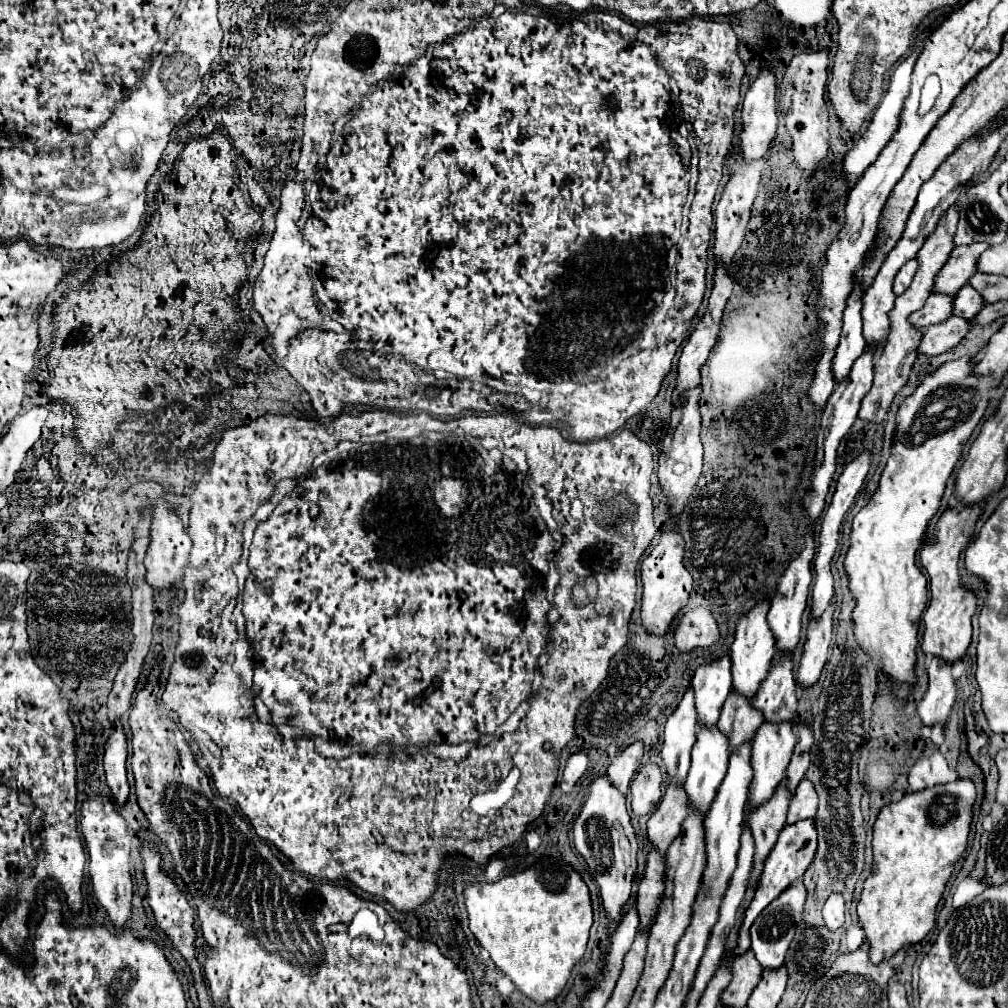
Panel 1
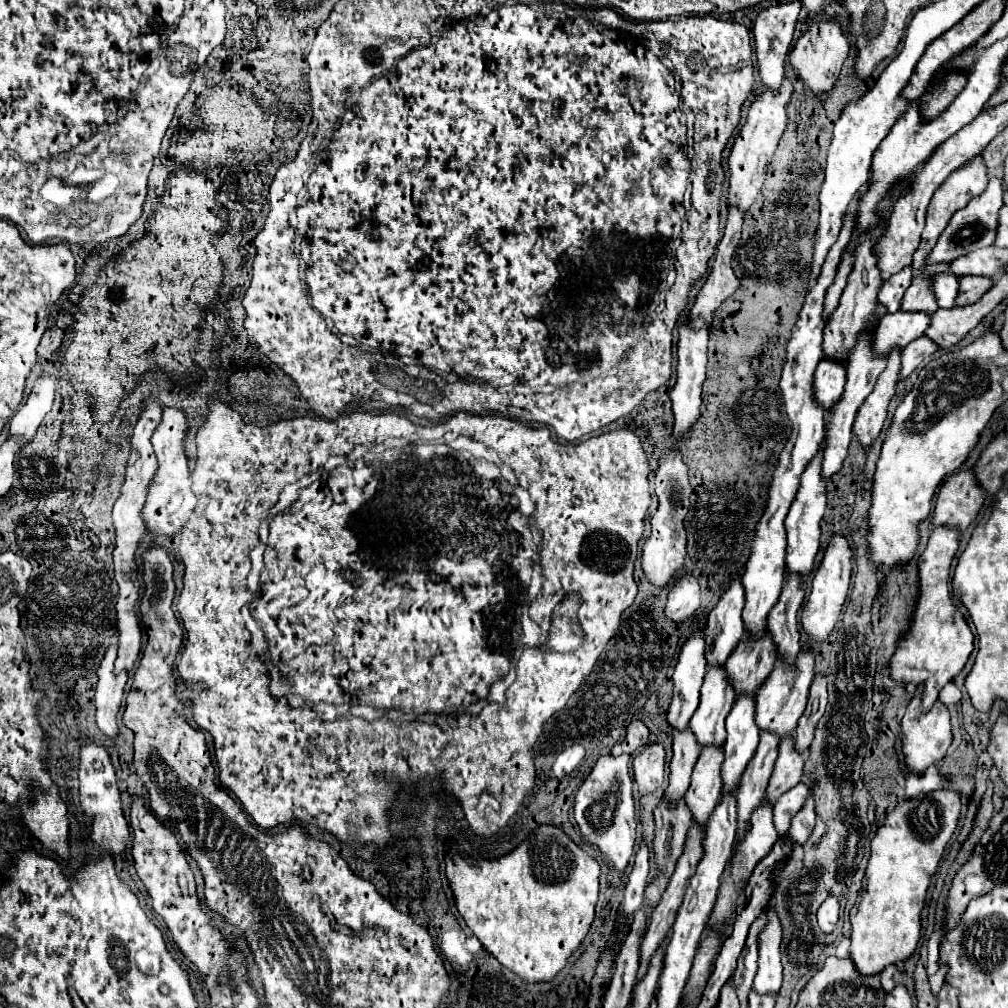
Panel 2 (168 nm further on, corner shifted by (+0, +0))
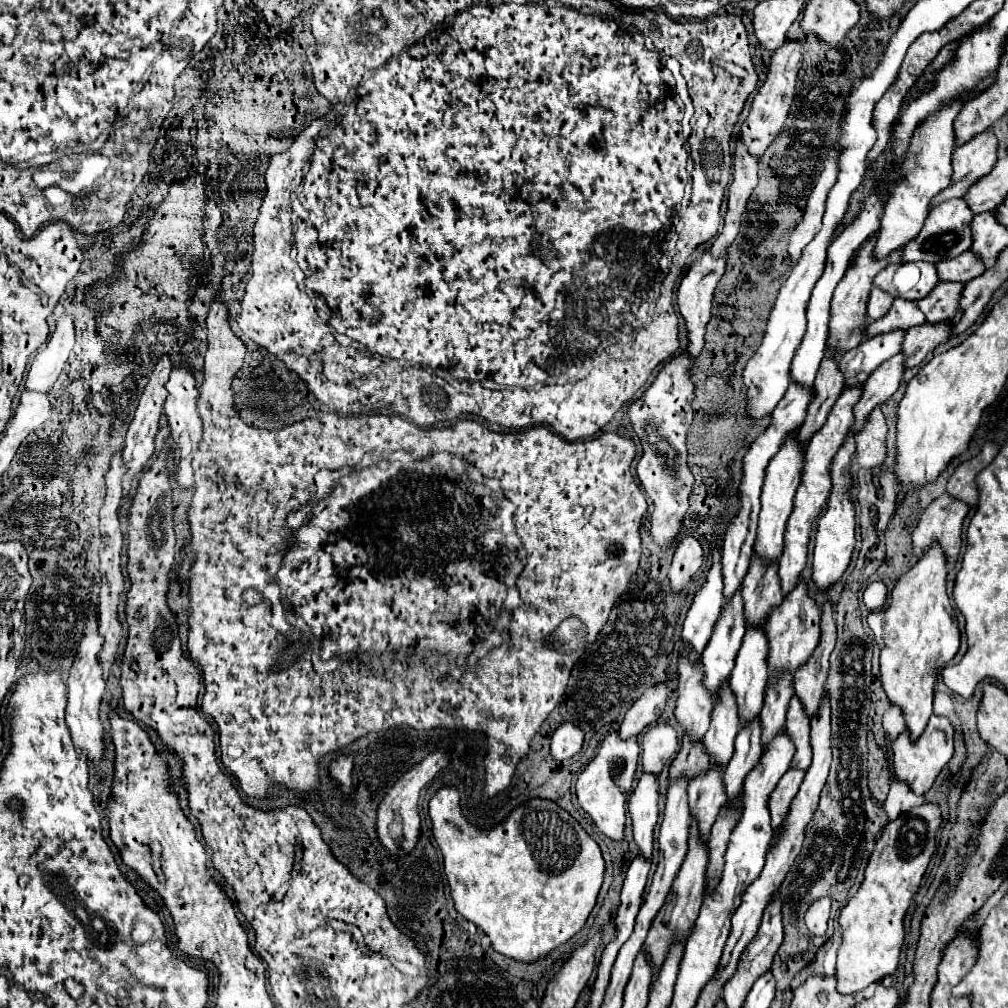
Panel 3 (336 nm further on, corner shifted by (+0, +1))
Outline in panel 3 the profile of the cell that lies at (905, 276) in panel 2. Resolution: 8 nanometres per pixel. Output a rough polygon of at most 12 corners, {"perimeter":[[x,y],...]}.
{"perimeter":[[873,287],[867,315],[873,321],[885,317],[893,297],[881,287]]}

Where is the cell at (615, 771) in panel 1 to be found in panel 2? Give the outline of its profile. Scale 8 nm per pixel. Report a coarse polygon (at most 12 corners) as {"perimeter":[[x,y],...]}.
{"perimeter":[[641,720],[627,726],[625,740],[613,746],[613,756],[635,754],[649,742]]}

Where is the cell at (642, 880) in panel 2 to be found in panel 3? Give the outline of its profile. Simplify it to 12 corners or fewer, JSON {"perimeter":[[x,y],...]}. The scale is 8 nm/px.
{"perimeter":[[643,773],[629,799],[643,859],[653,855],[657,777]]}

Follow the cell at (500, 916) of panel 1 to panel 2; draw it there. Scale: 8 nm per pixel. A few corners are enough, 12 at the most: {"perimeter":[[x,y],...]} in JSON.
{"perimeter":[[541,824],[497,860],[451,850],[471,932],[527,982],[577,950],[599,862]]}

